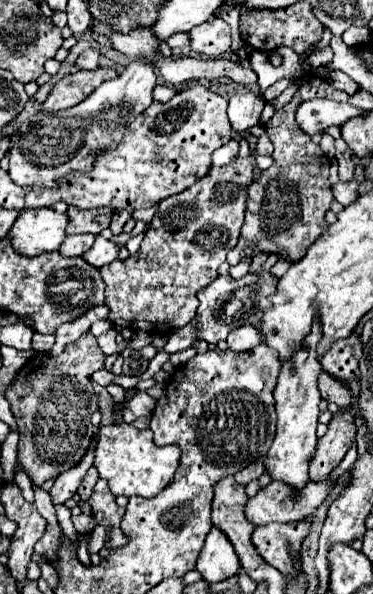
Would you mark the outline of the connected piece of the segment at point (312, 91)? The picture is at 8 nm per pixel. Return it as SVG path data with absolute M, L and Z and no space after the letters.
M309 76L303 80L303 86L295 92L293 100L285 104L281 110L275 112L275 116L265 124L265 130L275 144L273 158L275 164L261 172L259 180L253 180L247 188L247 210L245 210L245 224L241 228L239 240L233 250L227 254L227 264L235 266L239 264L247 252L251 258L259 252L265 254L279 254L279 258L287 260L301 260L307 252L307 248L321 236L321 232L327 228L325 212L329 210L329 204L333 202L333 192L329 186L329 158L325 158L323 150L311 142L301 128L297 128L297 122L293 120L293 112L297 110L297 104L301 100L311 98L329 98L337 102L347 102L349 96L345 92L335 90L329 86L327 80L319 76Z

